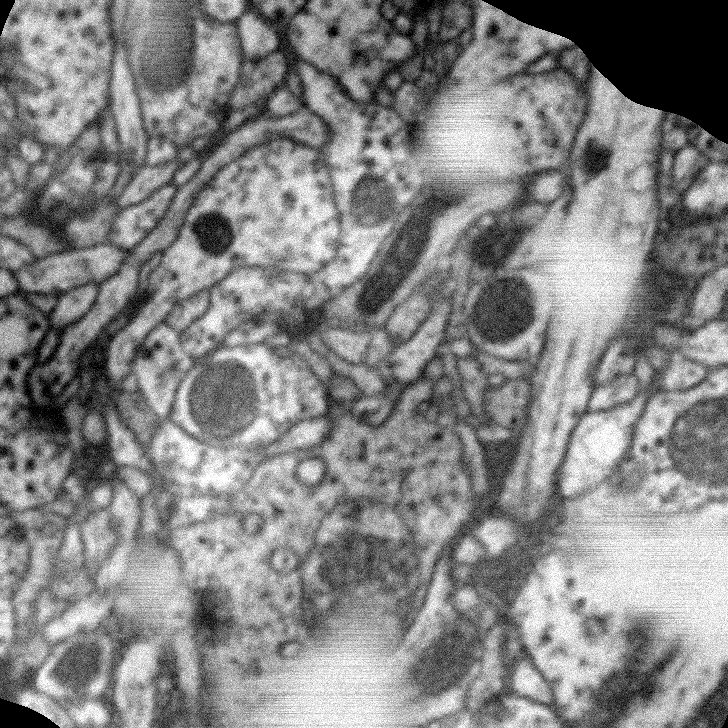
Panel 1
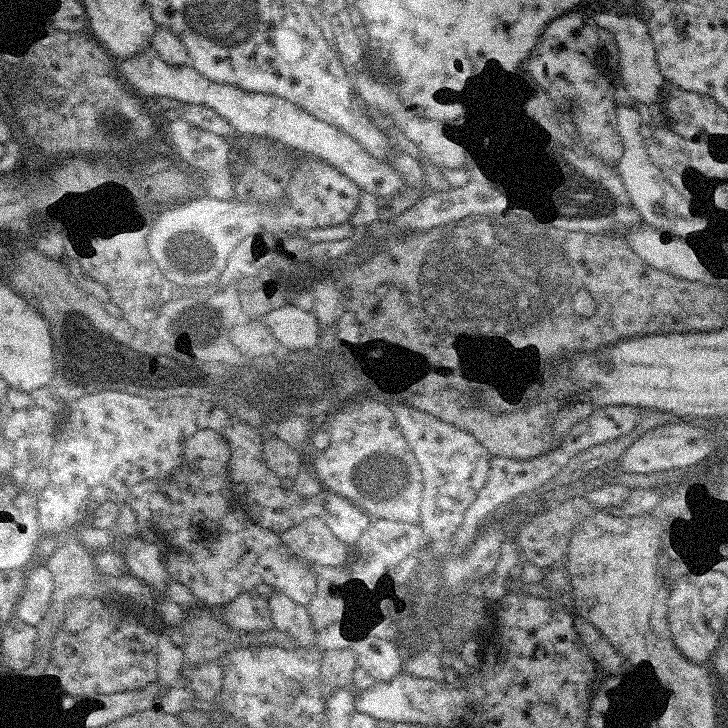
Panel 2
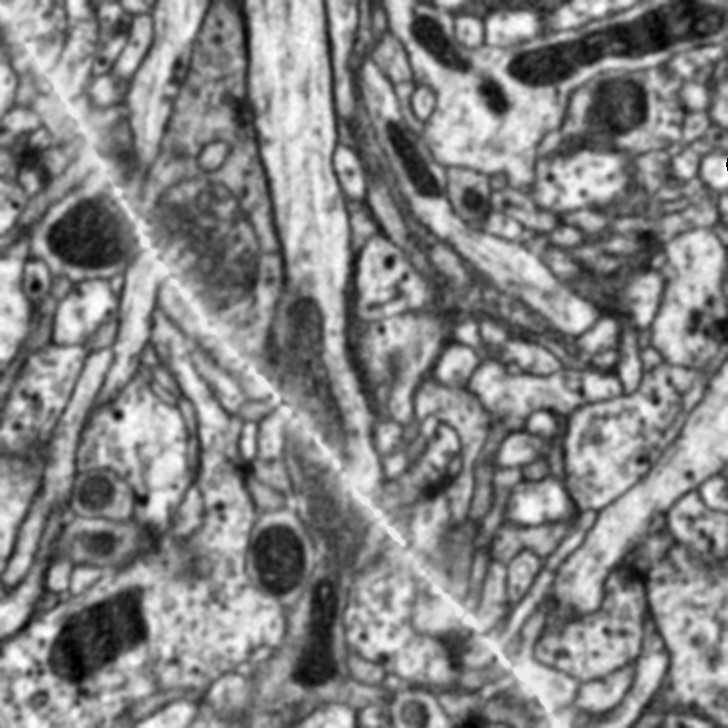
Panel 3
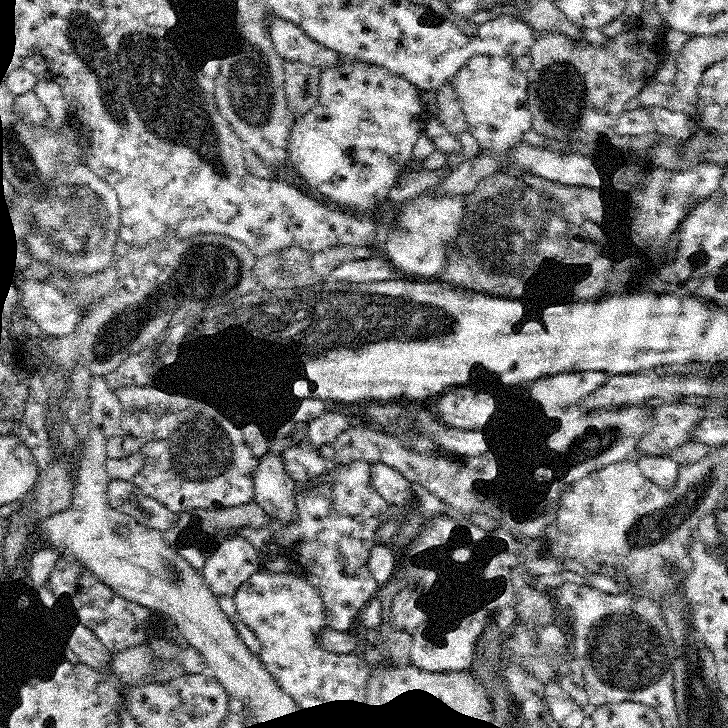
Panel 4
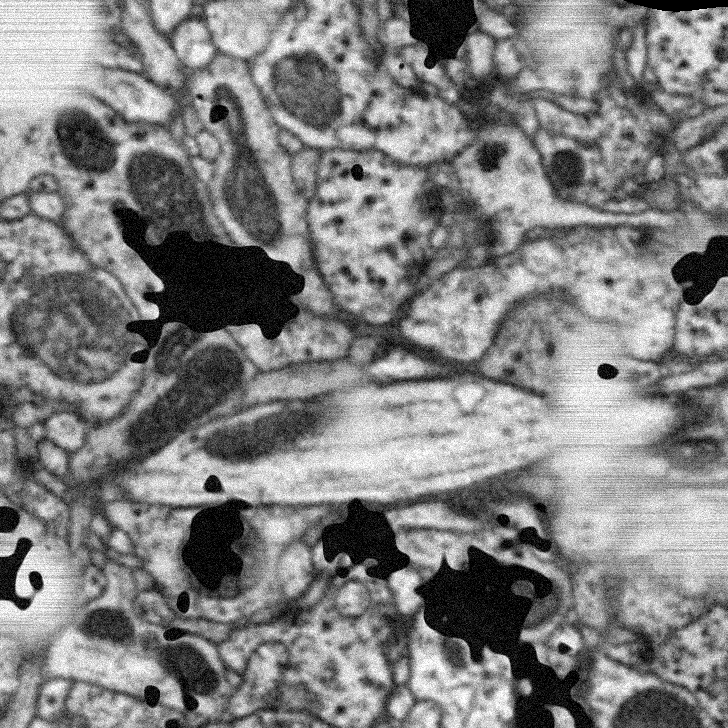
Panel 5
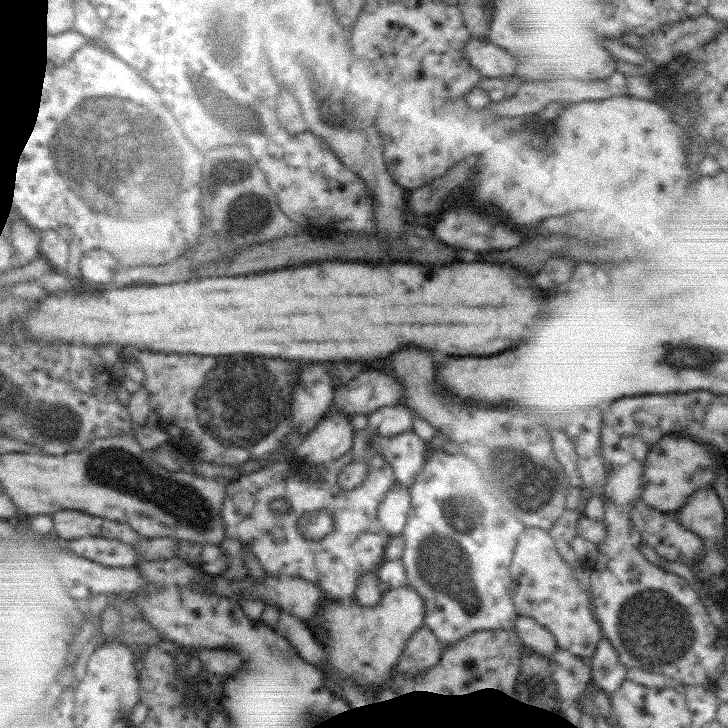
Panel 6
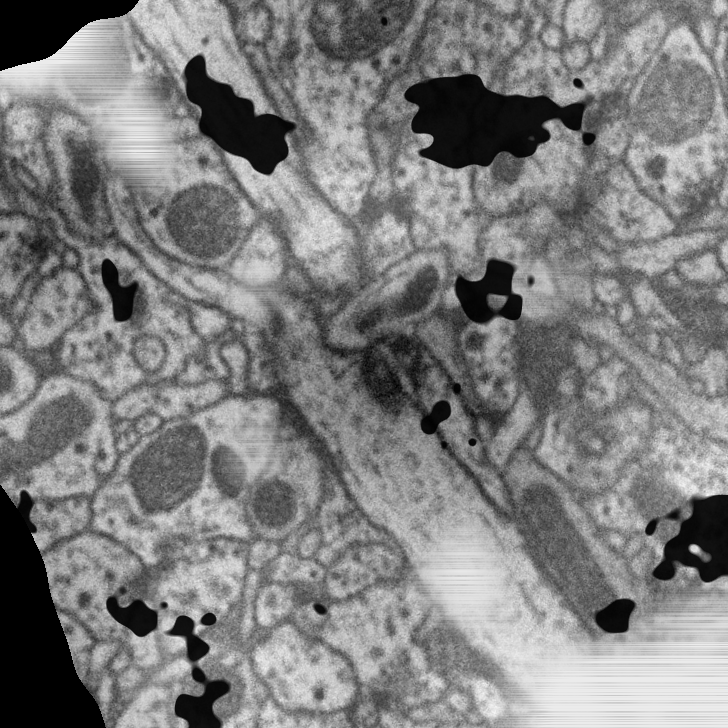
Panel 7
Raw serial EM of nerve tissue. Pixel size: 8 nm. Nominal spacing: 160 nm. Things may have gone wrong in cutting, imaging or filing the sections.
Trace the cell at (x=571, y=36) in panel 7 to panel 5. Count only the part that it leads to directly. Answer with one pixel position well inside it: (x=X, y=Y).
(x=131, y=93)

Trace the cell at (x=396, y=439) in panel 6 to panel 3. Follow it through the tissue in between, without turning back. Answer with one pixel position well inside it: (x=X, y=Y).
(x=454, y=368)

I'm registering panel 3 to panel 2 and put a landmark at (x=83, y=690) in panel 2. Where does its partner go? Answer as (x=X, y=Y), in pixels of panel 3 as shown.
(x=632, y=634)

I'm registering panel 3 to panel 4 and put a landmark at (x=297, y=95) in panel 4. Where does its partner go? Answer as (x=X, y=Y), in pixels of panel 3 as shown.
(x=99, y=499)

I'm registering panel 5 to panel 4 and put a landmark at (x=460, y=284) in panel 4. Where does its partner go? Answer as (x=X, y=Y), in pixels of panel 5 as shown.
(x=474, y=379)

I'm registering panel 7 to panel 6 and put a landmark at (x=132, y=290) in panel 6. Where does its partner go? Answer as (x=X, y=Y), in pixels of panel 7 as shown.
(x=248, y=72)

